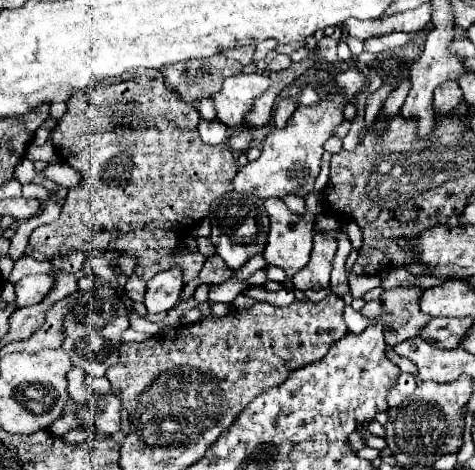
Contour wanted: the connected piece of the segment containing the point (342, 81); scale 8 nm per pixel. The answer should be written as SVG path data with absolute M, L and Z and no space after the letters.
M348 69L340 73L334 79L334 85L328 89L334 99L322 101L318 105L298 105L296 113L288 119L288 125L284 129L274 129L266 139L262 147L262 155L242 167L232 180L232 185L238 193L246 193L252 187L252 193L262 193L268 197L286 197L286 195L300 195L306 197L314 189L314 181L320 173L320 161L322 161L322 145L332 135L332 131L344 121L342 109L344 103L352 99L354 93L364 89L366 79L360 71Z

